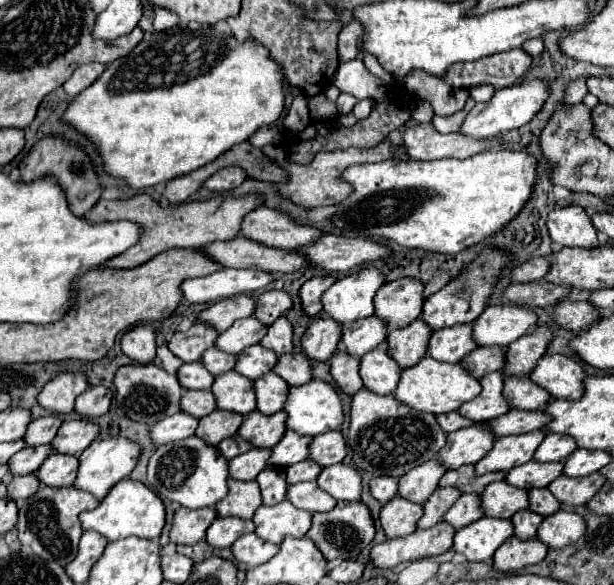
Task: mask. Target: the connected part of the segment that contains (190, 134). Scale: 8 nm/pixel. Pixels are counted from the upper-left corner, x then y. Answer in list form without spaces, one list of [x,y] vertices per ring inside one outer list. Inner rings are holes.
[[[190,24],[186,28],[174,26],[164,32],[148,34],[148,42],[142,40],[128,56],[122,56],[116,62],[112,62],[110,66],[106,66],[106,70],[100,74],[100,80],[96,80],[86,90],[82,90],[78,96],[74,96],[74,100],[66,106],[66,110],[62,114],[62,122],[70,124],[76,132],[86,136],[94,144],[94,148],[98,150],[98,154],[104,160],[104,172],[108,176],[124,180],[124,184],[132,190],[142,190],[142,188],[148,188],[148,186],[154,186],[154,184],[160,184],[160,182],[166,182],[166,180],[172,180],[172,178],[192,172],[192,170],[204,166],[206,162],[212,162],[214,158],[218,158],[218,154],[224,154],[226,150],[230,150],[230,146],[236,146],[236,144],[248,140],[250,134],[254,134],[254,130],[274,124],[280,118],[282,108],[284,108],[282,80],[284,78],[280,74],[280,66],[268,56],[268,50],[264,46],[258,46],[258,42],[242,42],[240,44],[236,38],[218,34],[210,26],[198,26],[198,24]]]

